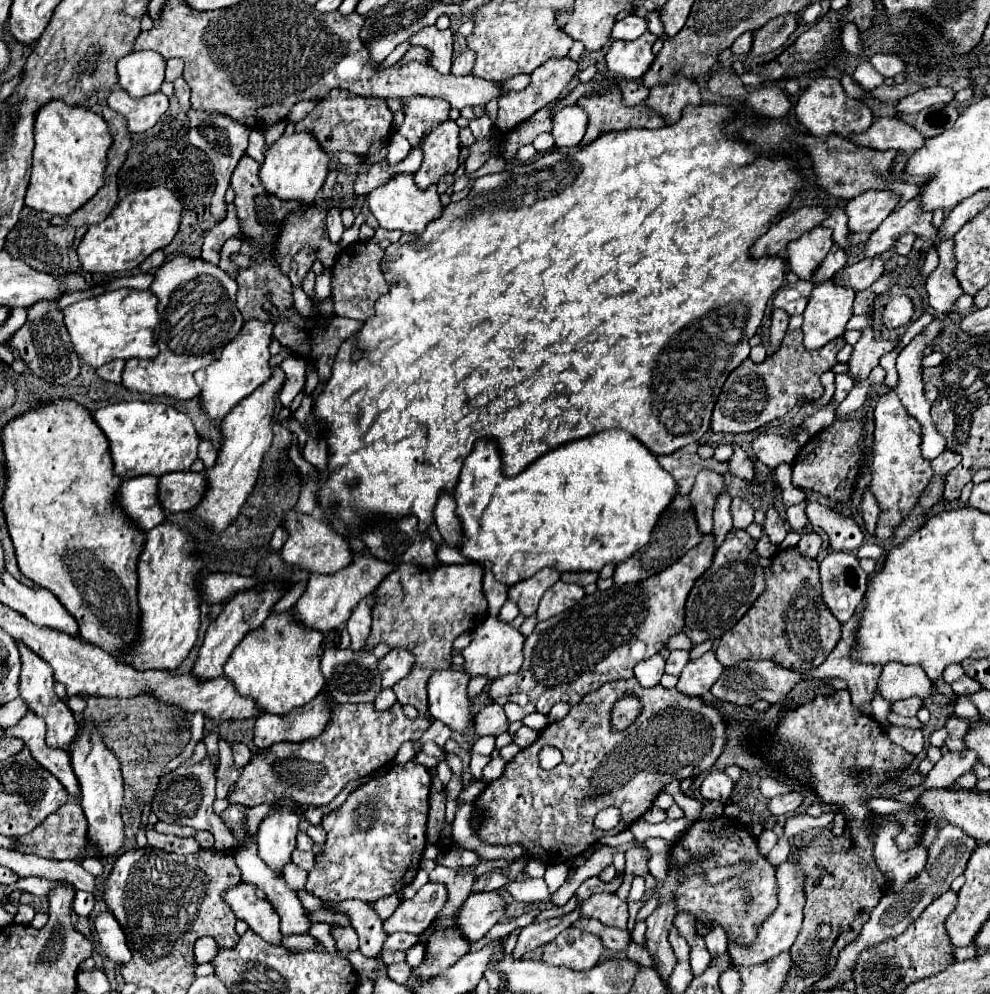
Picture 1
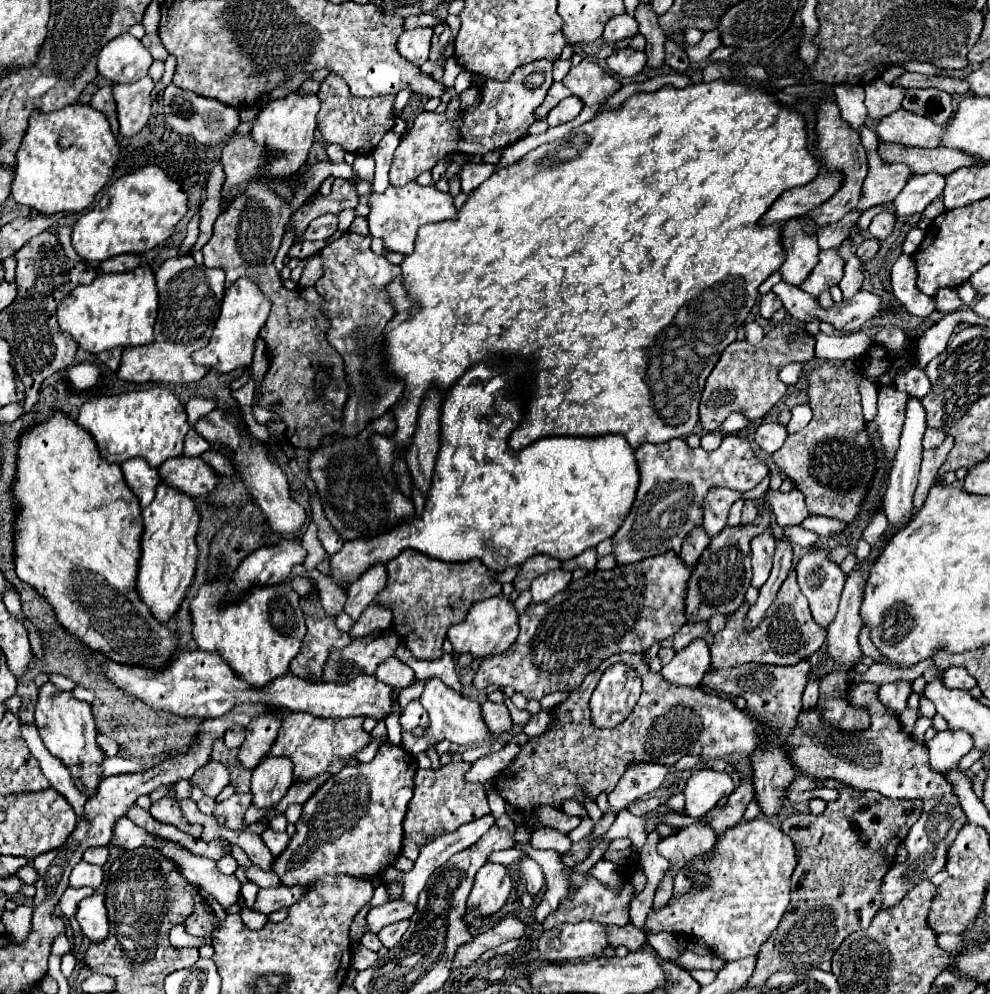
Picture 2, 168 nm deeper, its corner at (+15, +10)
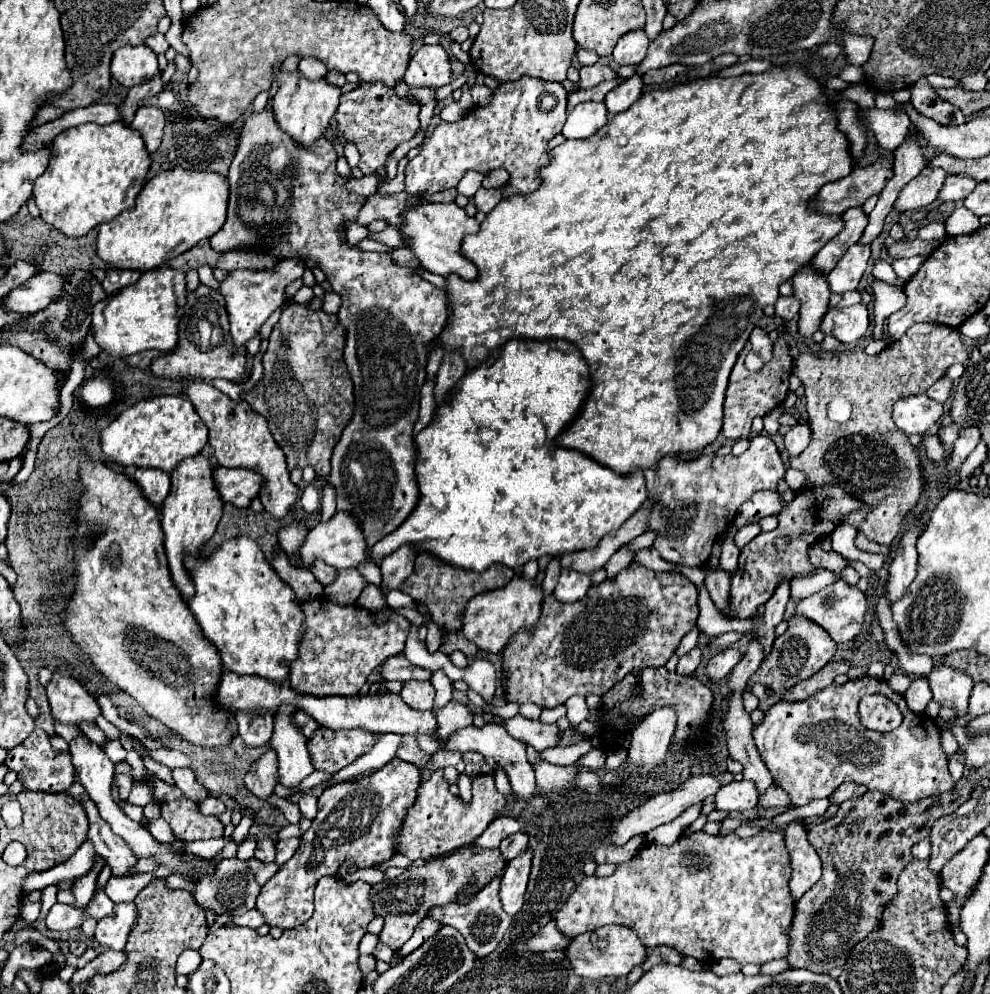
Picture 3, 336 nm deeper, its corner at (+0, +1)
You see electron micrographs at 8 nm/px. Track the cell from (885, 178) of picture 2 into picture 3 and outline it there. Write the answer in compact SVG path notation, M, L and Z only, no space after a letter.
M925 167L911 183L907 183L901 189L895 209L913 211L913 209L927 207L929 203L933 203L937 199L945 177L947 177L947 173L943 173L943 169Z

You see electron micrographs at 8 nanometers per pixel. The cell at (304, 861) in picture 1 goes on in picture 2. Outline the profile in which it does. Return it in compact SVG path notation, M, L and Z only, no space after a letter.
M268 828L268 832L262 834L262 840L272 850L274 856L284 852L288 848L288 844L290 844L290 836L286 832L274 832L272 828Z

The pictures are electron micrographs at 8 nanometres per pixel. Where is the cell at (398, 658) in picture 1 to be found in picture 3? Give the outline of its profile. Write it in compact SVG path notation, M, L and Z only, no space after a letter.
M407 681L403 683L401 697L411 709L427 711L427 709L433 709L435 689L427 681Z

